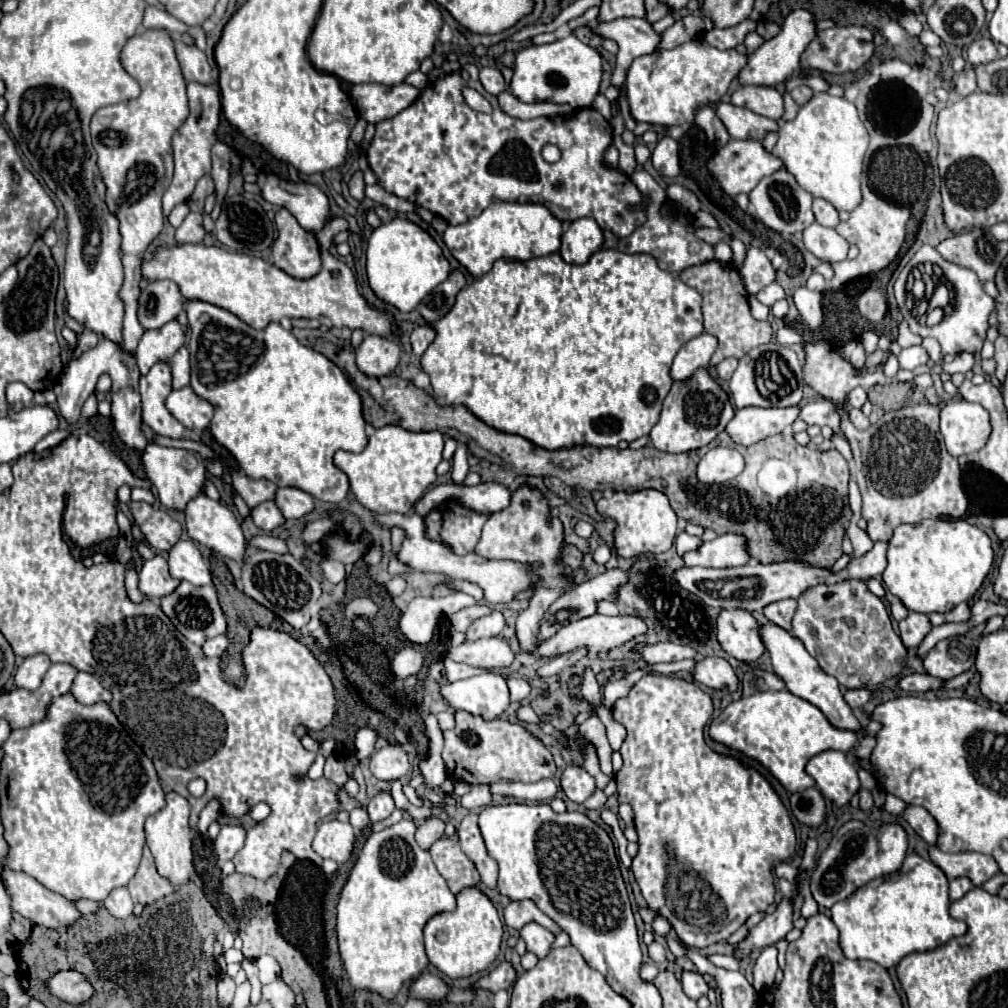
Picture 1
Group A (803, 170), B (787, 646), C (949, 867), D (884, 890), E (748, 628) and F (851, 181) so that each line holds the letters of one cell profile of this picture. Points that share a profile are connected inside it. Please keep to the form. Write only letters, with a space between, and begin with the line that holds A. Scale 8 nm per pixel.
A F
B
C
D
E

